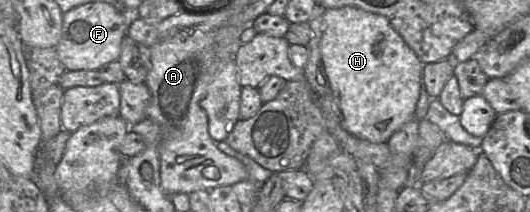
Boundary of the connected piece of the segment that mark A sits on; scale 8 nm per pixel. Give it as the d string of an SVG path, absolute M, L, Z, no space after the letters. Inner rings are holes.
M247 22L211 32L195 31L188 38L171 38L149 48L150 69L145 84L151 93L151 100L146 117L163 131L159 149L160 181L166 195L210 191L248 180L245 165L214 145L208 131L208 116L200 102L206 96L217 69L223 62L234 58L243 31L252 26L253 22Z

